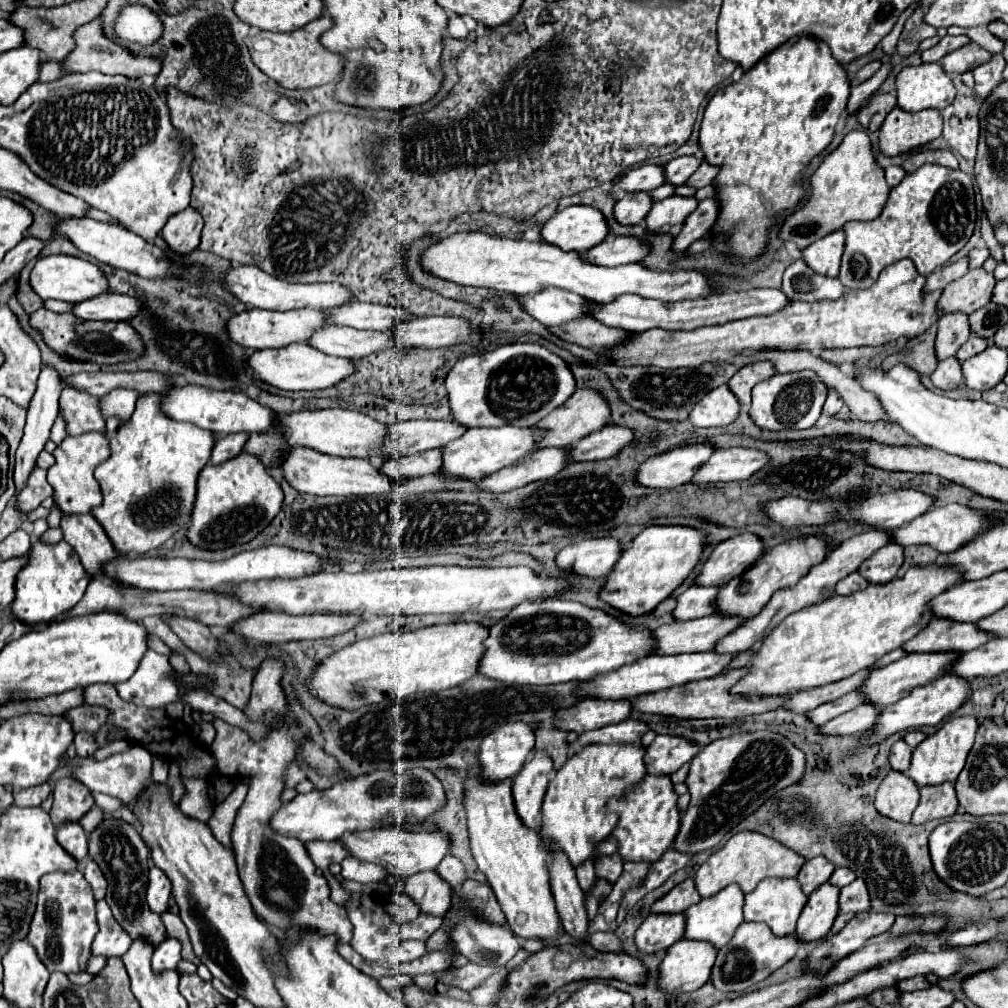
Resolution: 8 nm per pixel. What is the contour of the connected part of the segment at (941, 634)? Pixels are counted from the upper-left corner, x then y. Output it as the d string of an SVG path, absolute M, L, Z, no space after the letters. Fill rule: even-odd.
M932 620L922 632L918 632L912 640L908 640L904 644L906 652L968 652L974 648L980 648L980 644L986 644L986 640L992 640L996 636L992 636L990 632L980 632L980 628L976 628L976 624L956 624L956 620Z

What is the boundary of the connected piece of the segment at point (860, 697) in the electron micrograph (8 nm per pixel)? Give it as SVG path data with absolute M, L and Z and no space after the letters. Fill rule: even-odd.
M854 690L854 692L848 692L848 696L840 696L840 700L832 700L828 704L820 704L818 708L810 710L808 718L814 724L824 724L824 722L828 722L828 720L832 720L832 718L836 718L836 716L840 716L840 714L844 714L844 712L856 708L856 706L860 706L864 700L866 700L864 692Z

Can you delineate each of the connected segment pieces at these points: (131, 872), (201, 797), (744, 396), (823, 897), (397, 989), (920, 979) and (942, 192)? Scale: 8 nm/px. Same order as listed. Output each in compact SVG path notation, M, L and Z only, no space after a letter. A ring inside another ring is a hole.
M104 812L102 822L90 834L88 840L88 856L100 866L108 880L108 894L106 902L112 908L114 918L118 924L136 940L146 938L152 944L160 944L166 938L166 928L146 904L146 886L148 886L148 848L136 830L136 826L124 822L122 818L114 818L112 814Z
M180 774L180 780L184 784L184 796L180 800L180 810L196 820L208 822L208 818L212 816L212 800L208 798L208 780L188 780L186 776Z
M770 362L748 364L748 366L740 368L740 370L730 378L728 386L730 386L732 394L738 398L738 402L746 408L746 406L750 404L750 390L752 390L758 382L770 378L772 374L774 374L774 368L772 368Z
M826 882L810 894L794 932L800 942L814 942L828 936L838 914L838 892L836 886Z
M385 976L378 980L378 984L393 998L402 999L401 988L404 988L404 986L408 986L408 984L414 984L414 980L410 976Z
M912 976L912 978L906 978L902 980L900 984L896 984L896 988L900 986L900 990L904 992L914 992L914 990L924 990L924 988L930 988L932 984L926 980L926 976Z
M936 164L920 166L890 190L878 218L872 222L844 224L846 246L838 280L852 290L868 288L886 266L902 258L910 258L918 272L928 276L934 268L944 266L970 240L974 222L976 206L972 178L962 170L950 170Z

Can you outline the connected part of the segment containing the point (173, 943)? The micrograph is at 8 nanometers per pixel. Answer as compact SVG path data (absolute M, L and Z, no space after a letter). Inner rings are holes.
M166 938L166 940L156 948L156 952L154 952L154 956L152 956L152 968L154 968L154 972L170 970L170 968L174 970L174 968L178 966L178 962L182 960L180 952L182 952L180 940L176 940L176 938Z

